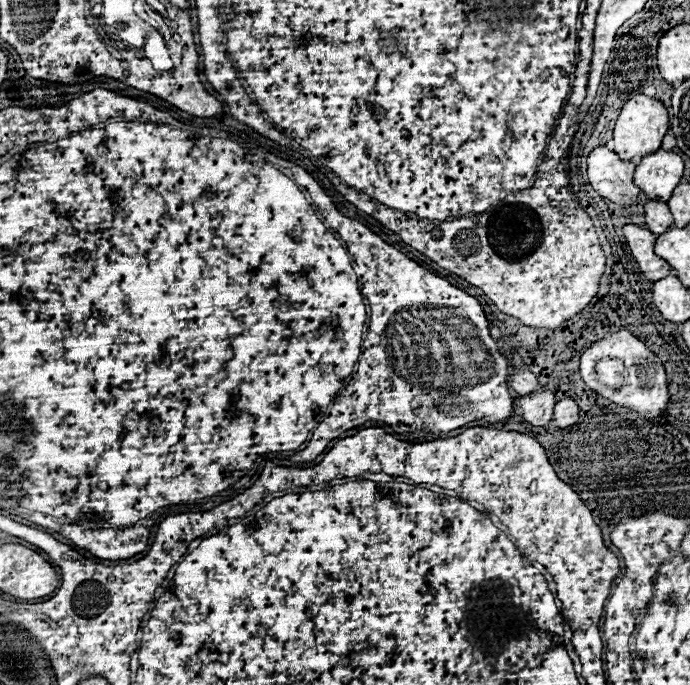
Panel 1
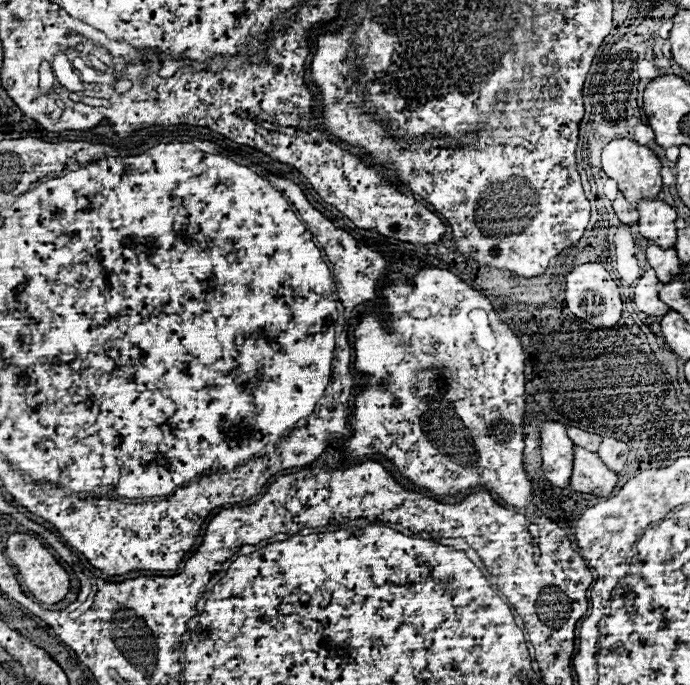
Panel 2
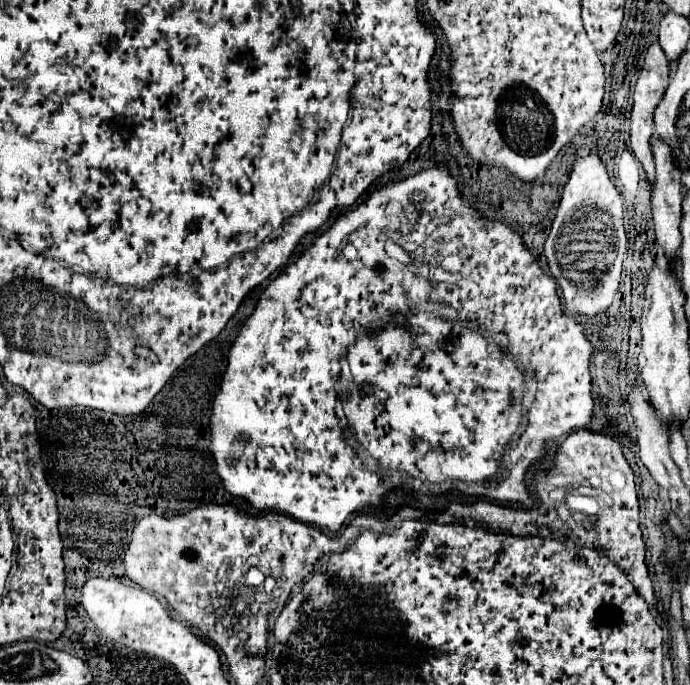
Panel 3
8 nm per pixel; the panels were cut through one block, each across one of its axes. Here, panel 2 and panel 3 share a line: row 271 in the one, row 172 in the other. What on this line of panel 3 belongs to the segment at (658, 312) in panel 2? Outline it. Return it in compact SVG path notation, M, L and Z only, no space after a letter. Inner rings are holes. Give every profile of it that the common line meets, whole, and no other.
M654 42L650 44L646 58L644 58L644 66L640 70L640 76L636 80L636 88L634 88L634 106L632 106L632 116L630 116L630 142L632 142L632 152L636 154L636 158L640 160L640 164L646 170L648 182L652 184L654 180L654 160L652 160L652 150L650 150L650 138L654 136L654 108L660 102L664 90L666 90L666 82L670 76L670 62L666 60L666 54L662 52L660 44Z

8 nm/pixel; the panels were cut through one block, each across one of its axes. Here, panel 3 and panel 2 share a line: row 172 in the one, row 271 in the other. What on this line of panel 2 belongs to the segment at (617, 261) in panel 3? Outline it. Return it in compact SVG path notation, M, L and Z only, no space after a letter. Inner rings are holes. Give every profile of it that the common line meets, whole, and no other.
M586 262L582 266L572 268L572 272L566 276L564 300L576 316L584 318L586 322L592 322L594 326L616 326L624 308L622 306L624 302L620 302L620 292L618 292L616 282L610 278L608 270L598 262Z

